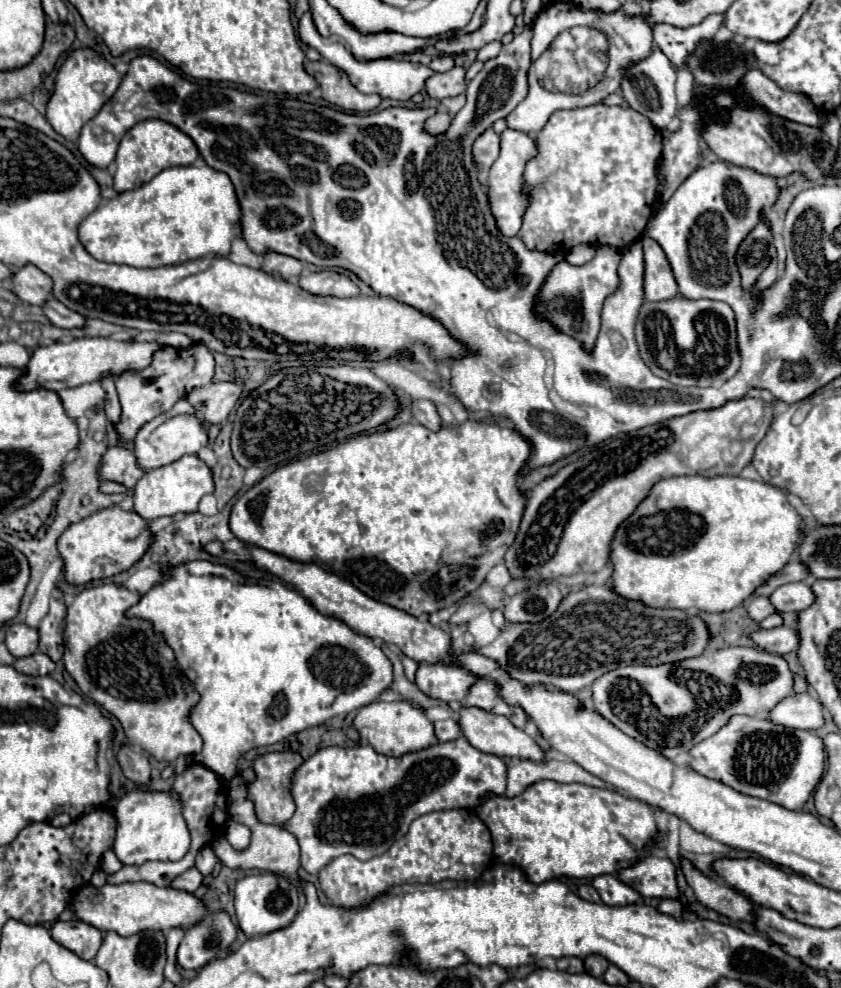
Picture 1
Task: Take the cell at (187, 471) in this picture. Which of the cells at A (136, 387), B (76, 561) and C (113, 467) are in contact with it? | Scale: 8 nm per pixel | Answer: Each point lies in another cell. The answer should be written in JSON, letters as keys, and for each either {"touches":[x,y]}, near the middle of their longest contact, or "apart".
{"A":"apart","B":{"touches":[140,515]},"C":{"touches":[138,479]}}

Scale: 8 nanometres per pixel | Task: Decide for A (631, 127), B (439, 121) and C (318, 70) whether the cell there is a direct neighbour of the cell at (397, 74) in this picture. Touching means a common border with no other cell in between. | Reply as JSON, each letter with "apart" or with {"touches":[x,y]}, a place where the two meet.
{"A":"apart","B":"apart","C":{"touches":[351,80]}}

